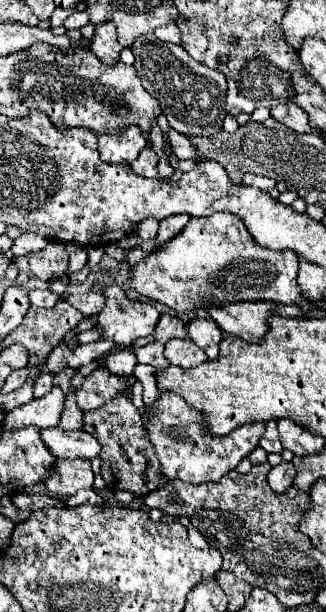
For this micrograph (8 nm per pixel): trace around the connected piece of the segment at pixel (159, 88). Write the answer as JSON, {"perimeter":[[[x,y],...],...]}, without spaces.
{"perimeter":[[[140,35],[130,49],[136,57],[134,67],[142,79],[144,89],[160,103],[170,127],[188,137],[208,137],[222,129],[222,121],[226,117],[224,99],[228,87],[226,77],[220,71],[196,63],[180,45],[162,43],[156,35]]]}

